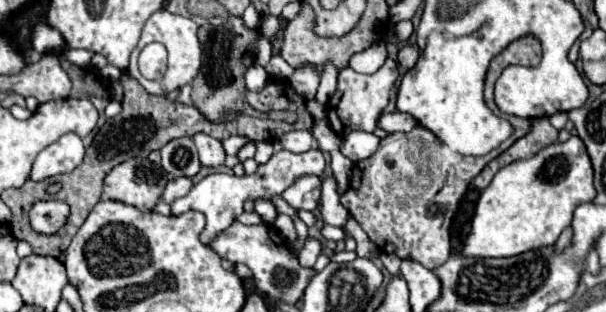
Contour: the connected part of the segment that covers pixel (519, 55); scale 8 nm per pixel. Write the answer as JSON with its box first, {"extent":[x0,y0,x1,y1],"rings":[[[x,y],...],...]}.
{"extent":[484,37,542,115],"rings":[[[522,37],[522,39],[518,39],[518,41],[514,41],[504,53],[500,53],[494,61],[492,61],[492,65],[490,65],[490,69],[488,69],[488,87],[486,87],[486,95],[484,95],[484,99],[486,99],[486,105],[498,115],[500,113],[500,109],[496,107],[496,103],[494,103],[494,83],[496,83],[496,79],[500,77],[500,73],[506,69],[506,67],[510,67],[510,65],[524,65],[524,67],[536,67],[538,63],[540,63],[540,57],[542,57],[542,53],[540,53],[540,43],[536,41],[536,39],[530,39],[530,37]]]}

